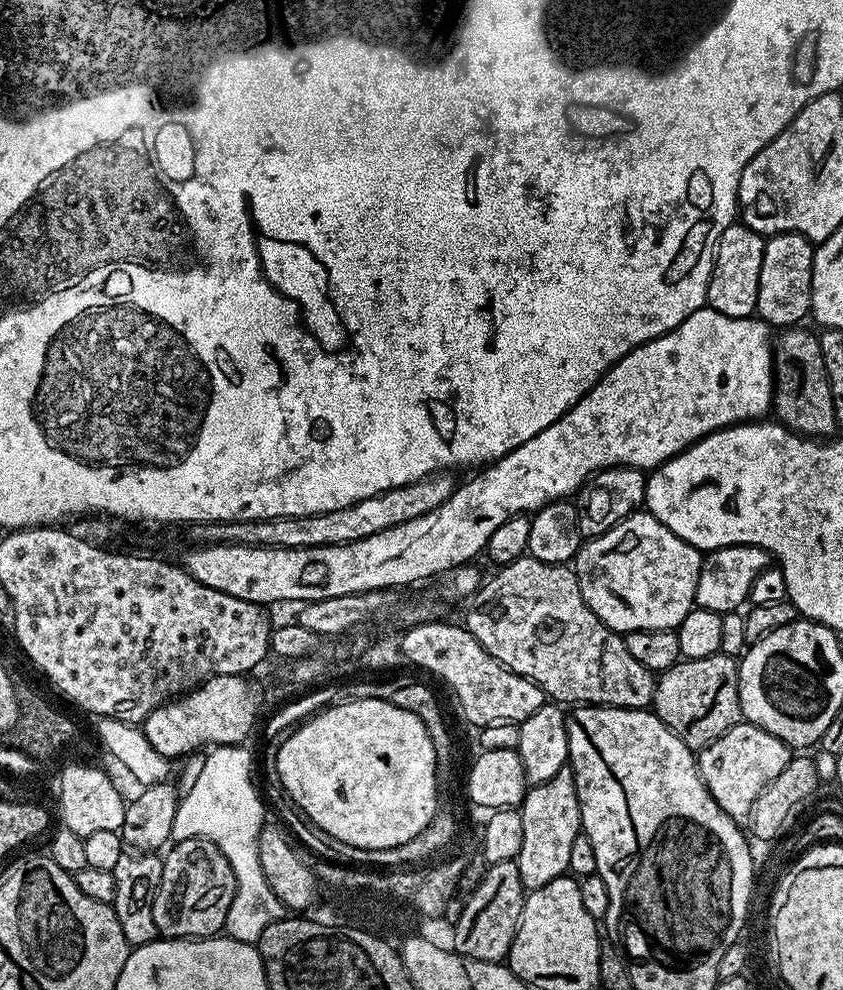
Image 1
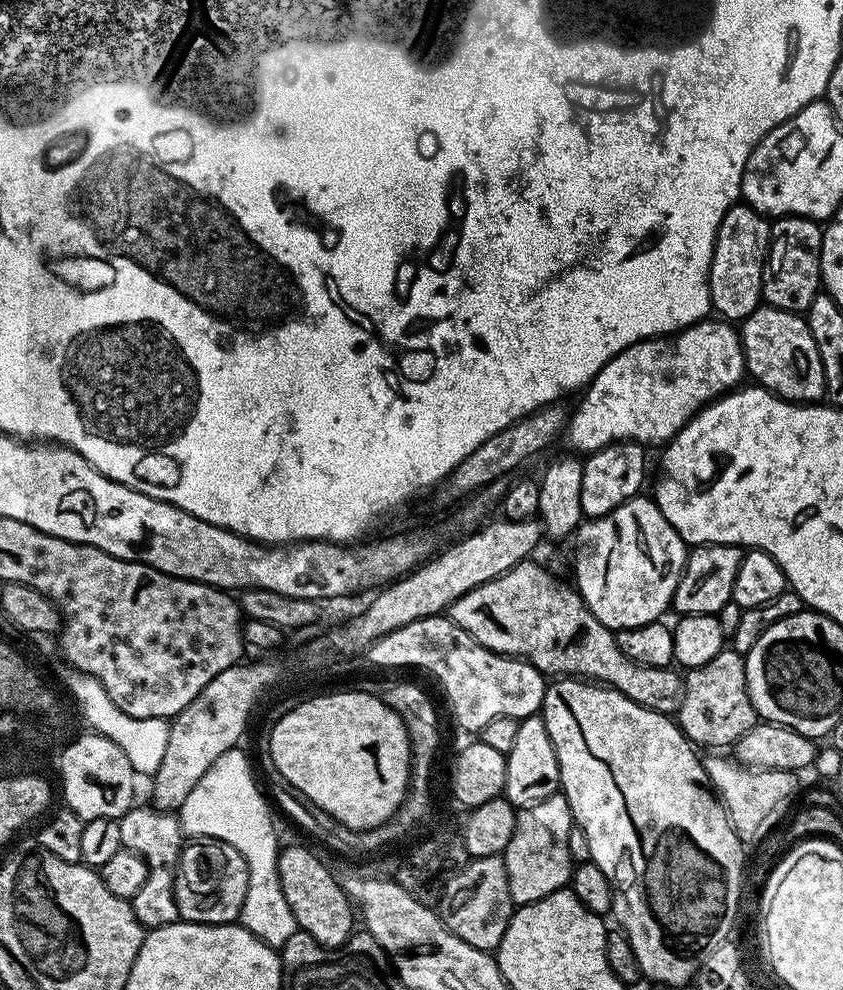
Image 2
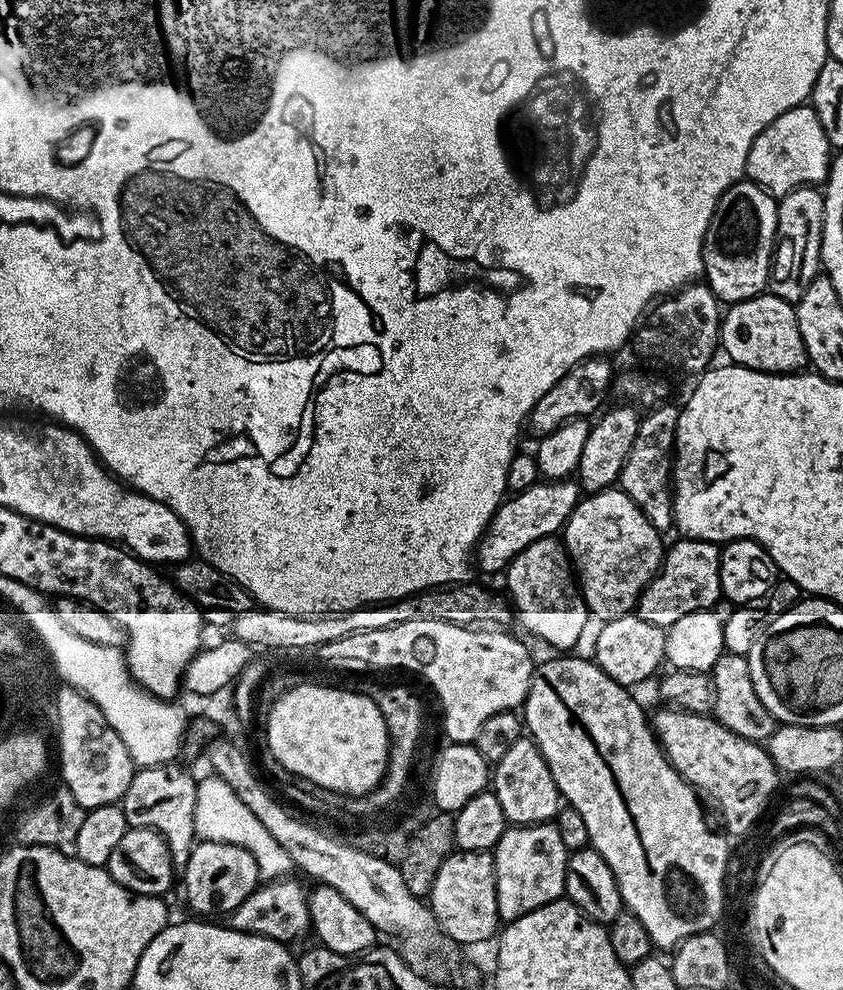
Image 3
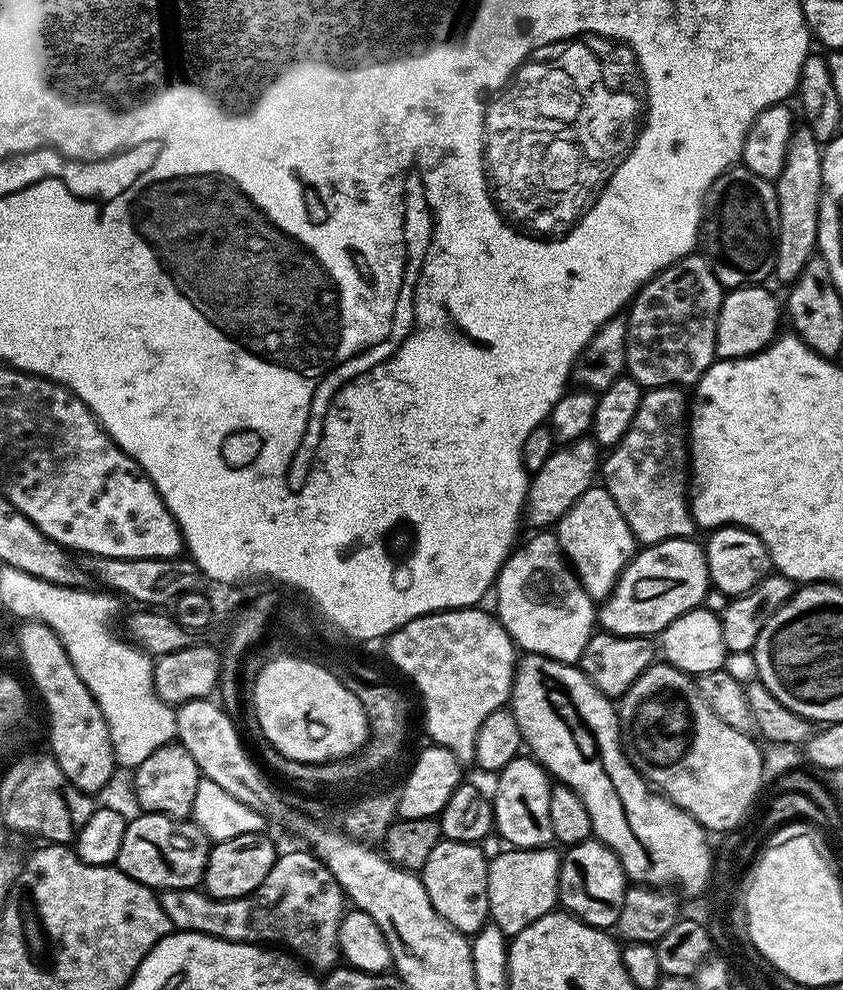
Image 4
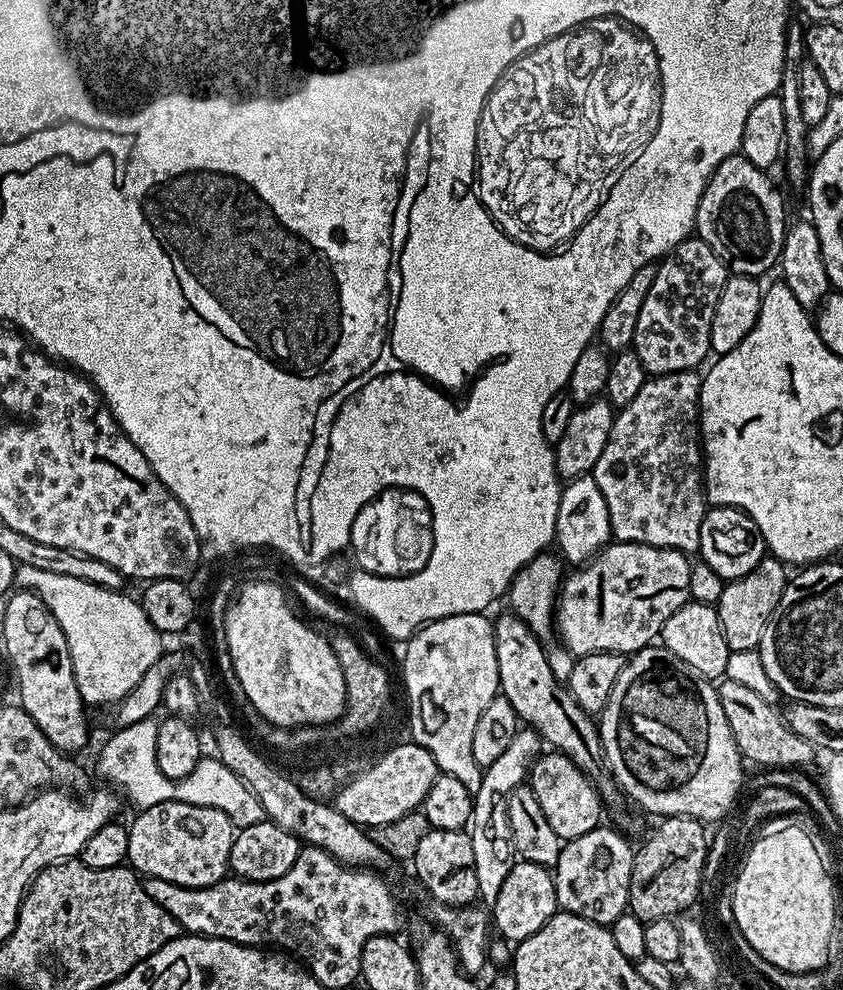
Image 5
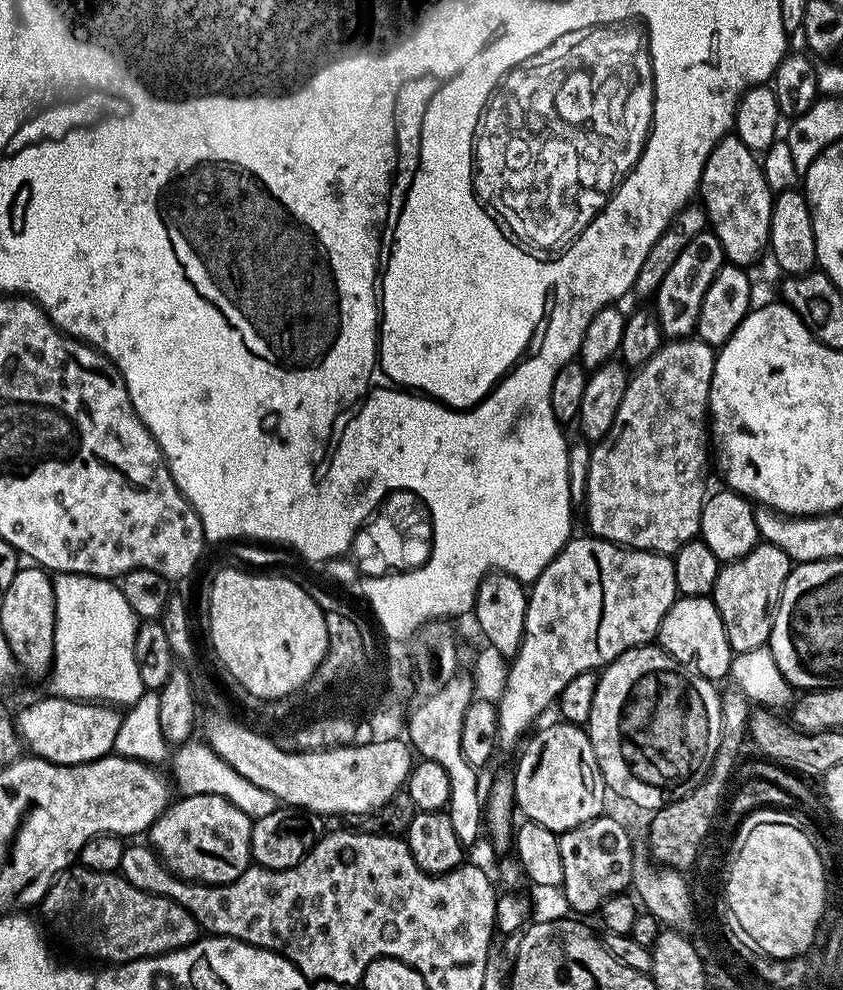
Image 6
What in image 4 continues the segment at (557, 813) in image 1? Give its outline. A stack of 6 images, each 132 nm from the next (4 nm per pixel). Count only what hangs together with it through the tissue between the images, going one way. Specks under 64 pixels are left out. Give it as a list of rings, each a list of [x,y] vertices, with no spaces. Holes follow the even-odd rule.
[[[555,847],[501,850],[488,862],[488,893],[491,923],[508,938],[518,935],[530,922],[538,922],[557,907],[560,898],[561,853]]]

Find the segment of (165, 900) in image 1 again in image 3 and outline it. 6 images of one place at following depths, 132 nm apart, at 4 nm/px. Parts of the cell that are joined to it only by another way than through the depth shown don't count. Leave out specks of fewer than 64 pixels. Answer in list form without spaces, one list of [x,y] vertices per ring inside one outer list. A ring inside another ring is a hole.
[[[213,840],[197,843],[182,870],[184,892],[193,913],[204,918],[212,918],[215,912],[230,914],[261,883],[262,877],[254,862],[254,854],[237,844],[219,844]]]

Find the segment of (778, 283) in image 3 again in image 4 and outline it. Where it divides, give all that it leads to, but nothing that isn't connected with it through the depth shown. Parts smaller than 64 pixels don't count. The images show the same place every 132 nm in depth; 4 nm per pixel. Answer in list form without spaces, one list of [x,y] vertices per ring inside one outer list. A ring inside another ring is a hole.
[[[800,126],[792,133],[792,141],[786,152],[786,162],[782,166],[779,176],[774,183],[776,185],[776,197],[778,198],[778,250],[776,251],[775,279],[780,279],[784,286],[791,286],[802,274],[806,262],[817,255],[818,252],[818,222],[820,221],[820,195],[824,189],[822,182],[822,151],[821,141],[814,138],[814,134],[807,126]]]

